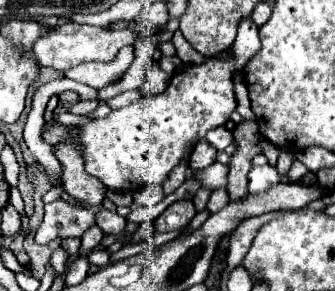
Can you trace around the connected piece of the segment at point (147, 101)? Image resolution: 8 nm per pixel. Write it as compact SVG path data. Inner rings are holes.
M250 18L242 20L238 36L230 46L232 56L228 60L210 56L202 64L192 64L174 74L162 94L154 98L140 98L126 108L112 110L106 118L74 126L78 128L76 134L60 122L44 124L42 140L50 144L52 152L58 144L76 140L76 144L82 146L86 172L100 178L112 190L136 192L154 182L162 184L172 168L180 164L182 156L200 138L204 138L208 130L224 126L230 120L230 114L236 110L234 76L258 50L260 36L256 24Z

